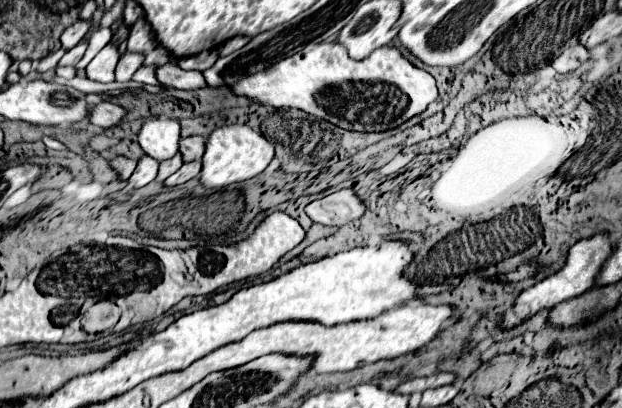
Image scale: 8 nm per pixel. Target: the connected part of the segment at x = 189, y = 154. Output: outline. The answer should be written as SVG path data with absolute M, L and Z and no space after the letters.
M186 137L180 141L180 153L182 153L182 161L190 163L190 161L198 161L204 155L204 137Z

